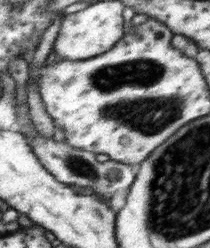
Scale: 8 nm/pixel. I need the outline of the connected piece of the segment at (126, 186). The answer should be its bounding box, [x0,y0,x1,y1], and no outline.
[28,106,141,201]

